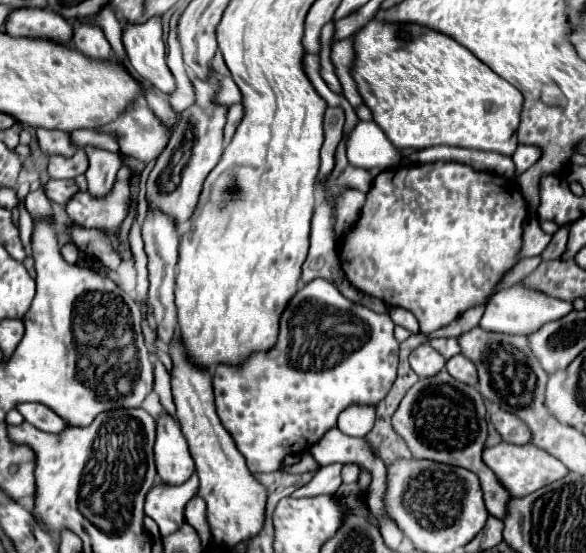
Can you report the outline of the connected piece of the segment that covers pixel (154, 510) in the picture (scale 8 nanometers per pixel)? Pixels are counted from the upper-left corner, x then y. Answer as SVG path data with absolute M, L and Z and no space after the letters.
M196 474L178 486L158 482L146 496L146 516L150 516L158 524L162 536L168 536L184 524L184 508L196 496L198 496Z

